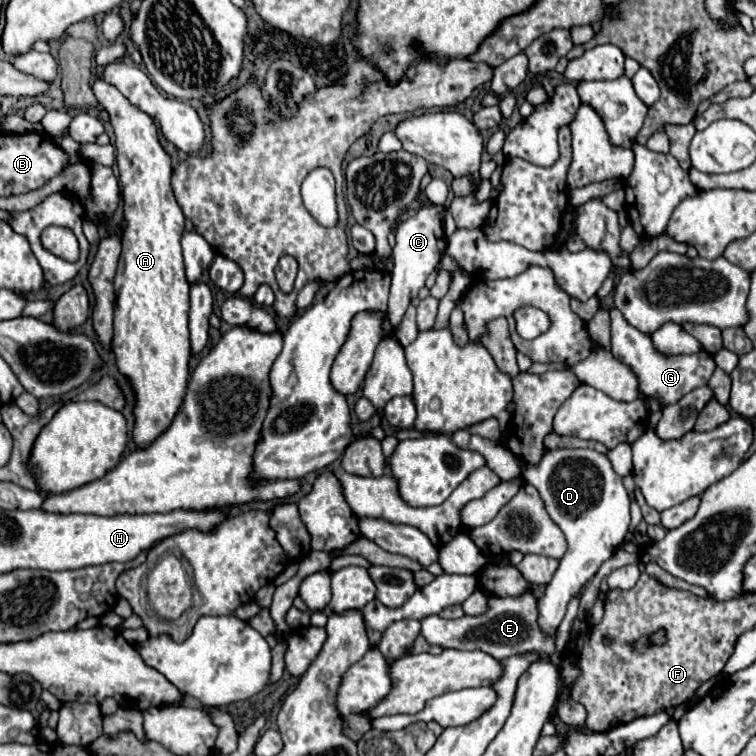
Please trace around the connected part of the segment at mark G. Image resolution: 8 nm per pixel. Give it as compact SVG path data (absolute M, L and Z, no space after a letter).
M617 308L611 310L611 354L619 362L627 364L631 368L631 372L635 372L635 376L639 380L639 392L645 398L657 400L661 406L675 404L679 398L683 398L691 390L695 390L699 386L705 386L707 380L711 378L713 370L715 370L713 356L705 350L701 350L697 354L679 354L679 356L661 354L653 346L649 336L641 334L637 328L629 326L623 320L623 316Z

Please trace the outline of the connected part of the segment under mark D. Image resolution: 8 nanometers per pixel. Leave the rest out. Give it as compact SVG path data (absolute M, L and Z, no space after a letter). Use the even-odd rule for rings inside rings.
M549 450L537 466L523 464L523 480L537 488L547 514L563 530L569 544L553 580L537 602L539 630L547 636L555 636L569 600L579 594L579 590L597 574L599 566L623 544L631 524L629 496L607 456L595 450Z

